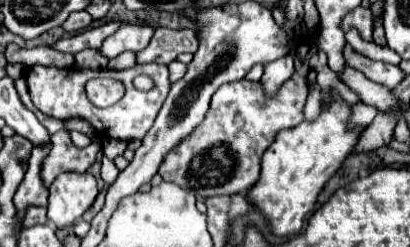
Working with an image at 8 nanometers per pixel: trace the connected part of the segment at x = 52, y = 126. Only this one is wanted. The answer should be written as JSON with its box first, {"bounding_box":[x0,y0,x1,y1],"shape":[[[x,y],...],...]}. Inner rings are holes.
{"bounding_box":[32,106,64,134],"shape":[[[36,106],[32,108],[32,112],[34,112],[34,114],[36,114],[36,118],[40,120],[40,124],[44,124],[44,126],[46,126],[46,130],[48,130],[50,134],[54,134],[54,132],[58,132],[58,130],[62,130],[62,128],[64,128],[64,122],[62,122],[62,120],[56,120],[56,118],[50,118],[50,116],[42,114]]]}

